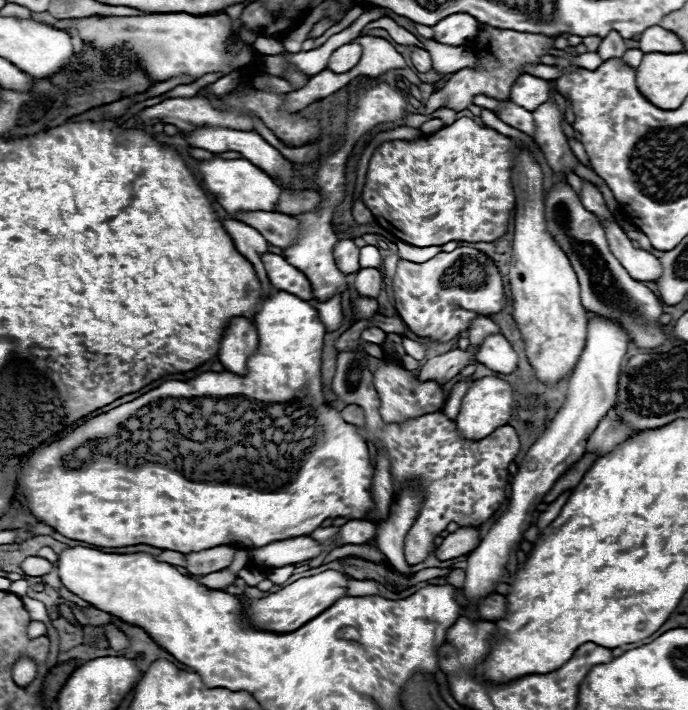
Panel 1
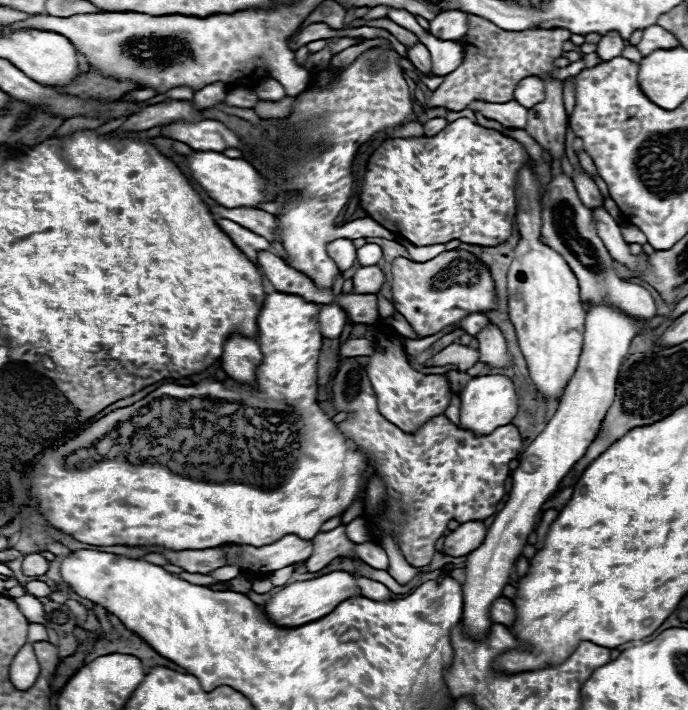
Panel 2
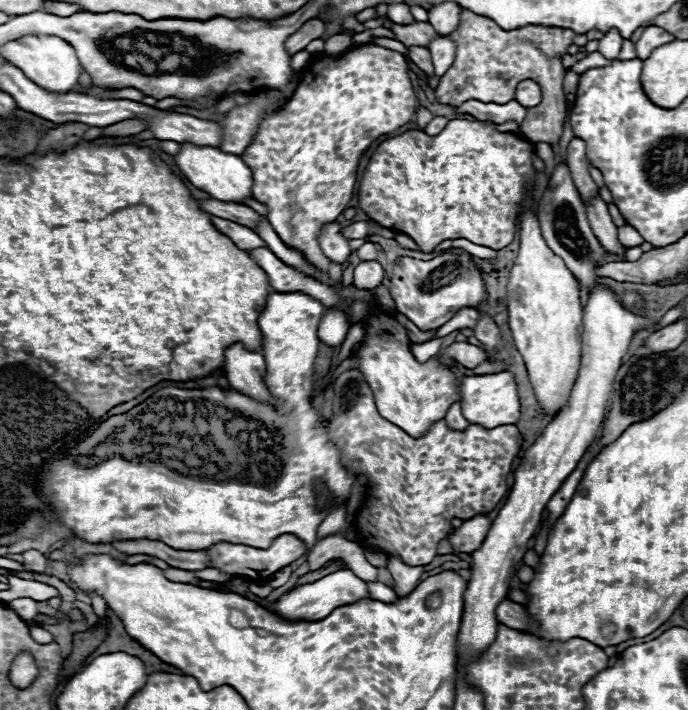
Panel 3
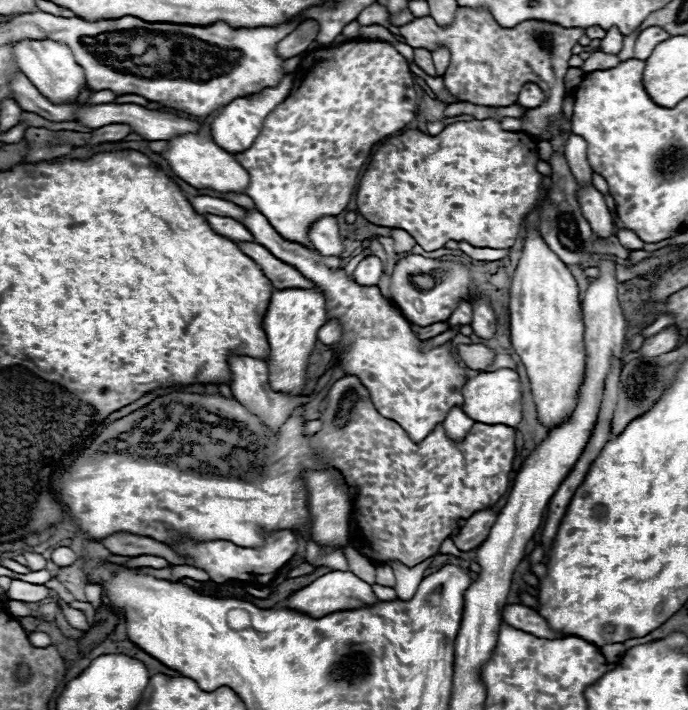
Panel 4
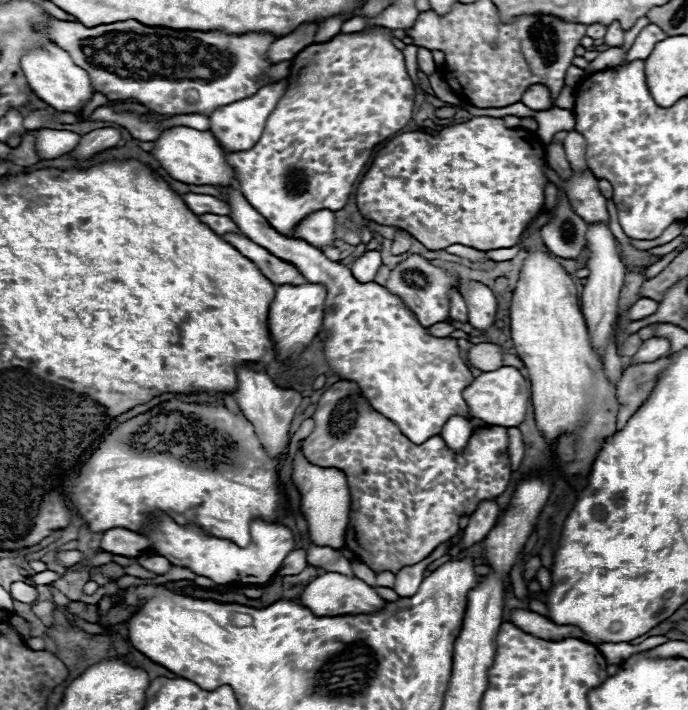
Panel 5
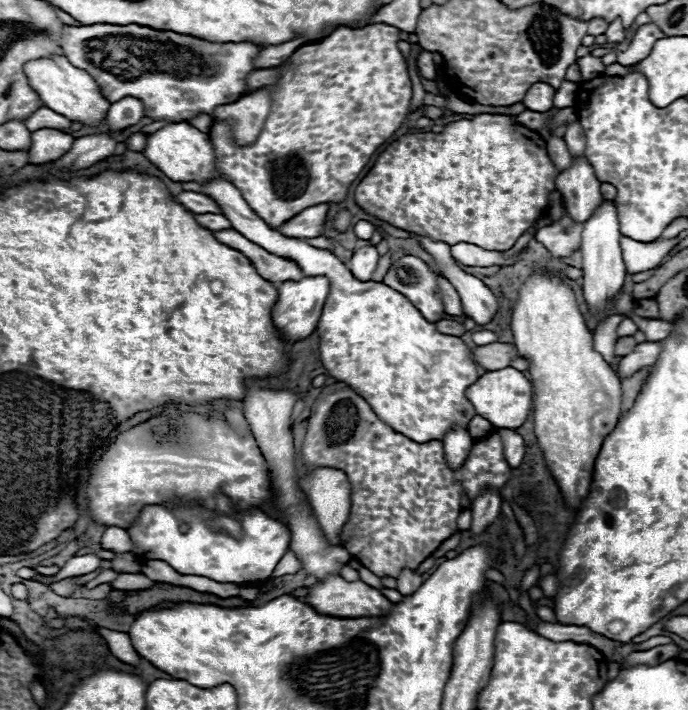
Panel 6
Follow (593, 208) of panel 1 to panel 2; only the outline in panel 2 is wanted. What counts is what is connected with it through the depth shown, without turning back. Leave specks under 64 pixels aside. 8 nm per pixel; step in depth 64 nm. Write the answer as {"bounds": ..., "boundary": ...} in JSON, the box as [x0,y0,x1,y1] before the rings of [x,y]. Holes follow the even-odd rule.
{"bounds":[574,170,602,208],"boundary":[[[574,170],[574,184],[576,184],[576,190],[578,190],[578,196],[580,196],[580,200],[584,202],[584,206],[588,206],[588,208],[594,208],[594,206],[602,206],[602,196],[600,196],[600,190],[598,190],[598,186],[596,186],[596,182],[588,176],[588,174],[584,174],[584,172],[576,172]]]}

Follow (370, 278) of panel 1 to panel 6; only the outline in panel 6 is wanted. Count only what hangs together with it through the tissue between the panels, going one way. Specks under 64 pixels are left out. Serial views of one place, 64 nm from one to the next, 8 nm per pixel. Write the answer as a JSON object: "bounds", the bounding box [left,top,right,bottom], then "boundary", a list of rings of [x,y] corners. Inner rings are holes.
{"bounds":[348,246,380,282],"boundary":[[[362,246],[362,248],[358,248],[354,252],[354,256],[352,256],[352,260],[350,260],[348,266],[350,266],[352,274],[358,280],[366,282],[366,280],[370,280],[372,272],[374,272],[374,268],[378,264],[378,258],[380,258],[380,254],[376,252],[374,246]]]}

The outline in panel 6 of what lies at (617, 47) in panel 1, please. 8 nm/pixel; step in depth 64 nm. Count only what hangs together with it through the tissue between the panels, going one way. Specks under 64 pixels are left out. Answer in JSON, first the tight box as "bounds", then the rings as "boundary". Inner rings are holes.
{"bounds":[606,18,624,44],"boundary":[[[616,18],[614,22],[610,22],[610,26],[608,26],[608,30],[606,30],[606,38],[608,38],[608,42],[612,42],[612,44],[618,44],[618,42],[624,40],[624,26],[622,26],[620,18]]]}

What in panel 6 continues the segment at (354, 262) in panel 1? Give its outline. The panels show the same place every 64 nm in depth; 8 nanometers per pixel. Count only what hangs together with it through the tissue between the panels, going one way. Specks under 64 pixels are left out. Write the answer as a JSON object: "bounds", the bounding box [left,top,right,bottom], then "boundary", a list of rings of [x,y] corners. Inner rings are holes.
{"bounds":[272,204,328,238],"boundary":[[[326,204],[310,206],[310,208],[302,210],[300,214],[292,216],[290,220],[286,220],[284,224],[272,226],[272,228],[290,238],[316,238],[316,236],[322,236],[322,226],[326,222],[326,214],[328,214]]]}

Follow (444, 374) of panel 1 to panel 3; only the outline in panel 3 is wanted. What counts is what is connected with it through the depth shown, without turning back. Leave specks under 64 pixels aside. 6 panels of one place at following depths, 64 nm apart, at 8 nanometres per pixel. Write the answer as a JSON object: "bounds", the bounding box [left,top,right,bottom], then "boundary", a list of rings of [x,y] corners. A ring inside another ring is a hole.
{"bounds":[442,342,490,368],"boundary":[[[454,342],[452,346],[448,346],[442,352],[442,358],[452,358],[452,360],[464,364],[466,368],[476,368],[482,362],[486,362],[490,356],[486,354],[486,350],[482,346],[472,346],[466,342]]]}

